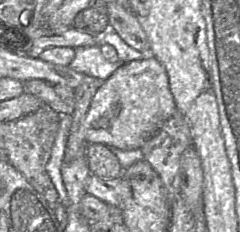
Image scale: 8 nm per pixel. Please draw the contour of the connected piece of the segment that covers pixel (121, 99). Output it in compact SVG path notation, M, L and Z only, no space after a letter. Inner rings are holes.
M147 57L127 63L101 83L79 133L87 145L100 143L121 150L140 149L176 110L164 66L156 58Z

